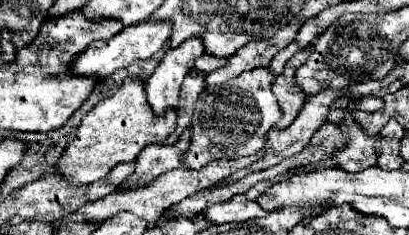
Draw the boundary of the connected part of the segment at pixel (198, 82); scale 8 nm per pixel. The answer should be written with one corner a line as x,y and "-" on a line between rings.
188,73
184,83
182,83
182,89
180,89
180,101
178,101
178,127
176,127
176,133
168,137
168,141
176,141
178,133
190,125
192,121
192,111
194,111
194,103
196,103
196,97
202,93
204,89
204,75
198,73
198,75
192,75

